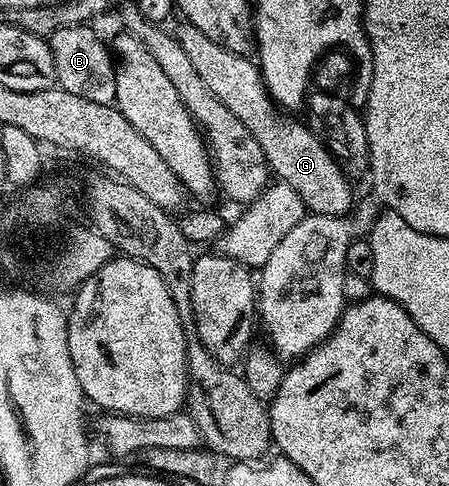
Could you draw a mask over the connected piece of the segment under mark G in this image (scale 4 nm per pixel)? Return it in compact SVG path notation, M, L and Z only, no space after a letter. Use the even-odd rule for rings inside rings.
M185 22L179 25L179 28L173 29L173 33L185 56L200 73L200 79L208 85L208 90L212 90L212 94L220 98L220 102L224 102L224 106L228 106L228 110L232 110L232 114L236 114L236 118L248 126L248 130L252 130L256 142L260 142L264 150L271 173L300 194L307 213L316 216L347 215L354 204L351 177L344 174L342 165L322 145L322 139L315 136L303 121L301 124L290 117L293 115L279 111L266 83L262 81L257 63L250 56L241 56L212 42L212 38L196 30L196 26Z

